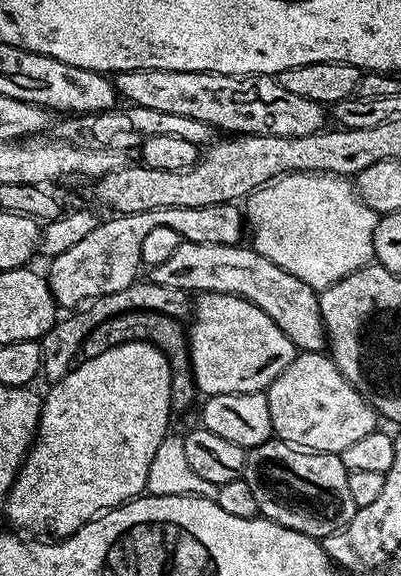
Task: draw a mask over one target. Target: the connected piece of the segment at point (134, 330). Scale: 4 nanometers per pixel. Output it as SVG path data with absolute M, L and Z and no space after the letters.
M128 311L122 315L112 316L88 332L87 338L81 344L80 354L83 359L88 359L100 356L100 352L108 352L108 348L116 348L129 342L150 342L156 348L160 348L160 352L164 352L172 372L170 408L175 415L179 416L195 405L194 398L197 399L199 393L190 363L190 340L187 327L179 319L156 311Z

